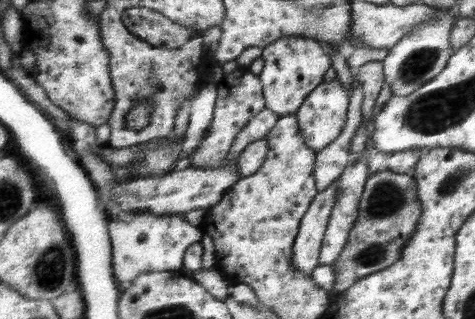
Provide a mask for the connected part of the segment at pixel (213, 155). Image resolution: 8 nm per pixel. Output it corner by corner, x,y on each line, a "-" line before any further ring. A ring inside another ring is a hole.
239,66
230,74
224,74
223,78
216,83
217,98
212,122
206,128
206,134
202,136
198,146
192,150
192,154
188,154
188,159
182,166
210,170
223,165
222,162
229,155
230,148
233,147
234,140
238,137
238,132
246,127
252,116
265,108
265,97
262,97
262,83
258,81
258,76
259,74
248,69
248,66

